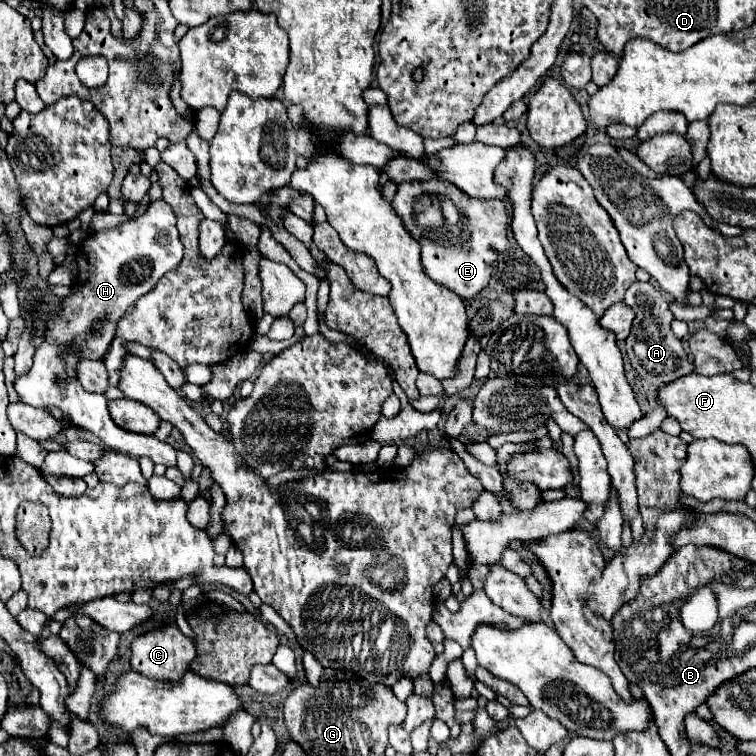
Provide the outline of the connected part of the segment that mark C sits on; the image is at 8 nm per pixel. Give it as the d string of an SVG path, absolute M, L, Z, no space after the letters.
M169 622L159 630L151 630L137 636L131 642L131 650L133 650L131 668L135 672L155 680L169 680L169 682L177 682L189 670L189 662L195 658L195 644L177 628L175 622Z

